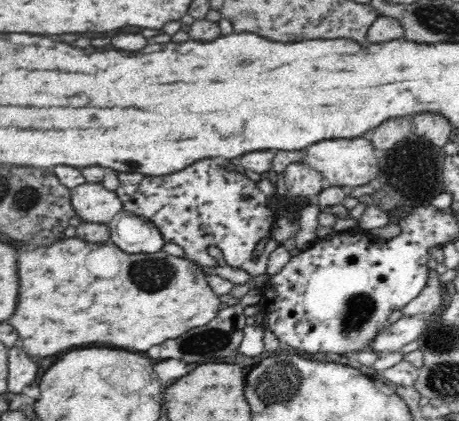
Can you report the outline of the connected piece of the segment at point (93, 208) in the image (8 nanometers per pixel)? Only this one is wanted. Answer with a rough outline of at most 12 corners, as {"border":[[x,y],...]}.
{"border":[[102,184],[70,190],[76,215],[108,224],[123,211],[119,195]]}

